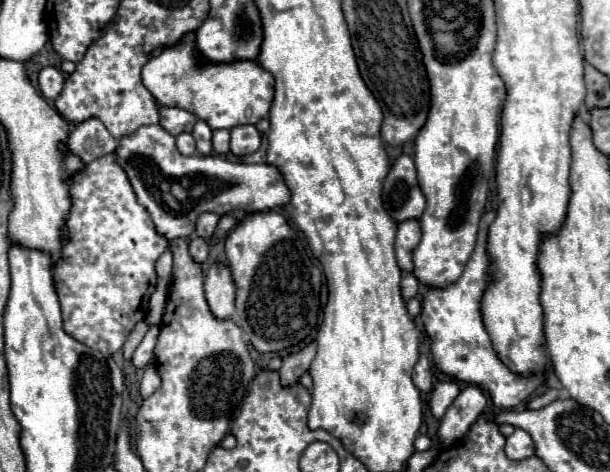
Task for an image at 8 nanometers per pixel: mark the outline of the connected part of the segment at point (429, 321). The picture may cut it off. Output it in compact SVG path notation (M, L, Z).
M489 211L481 217L481 225L479 225L479 237L477 237L477 245L473 255L469 257L463 275L459 277L459 281L455 281L453 285L445 287L445 289L429 289L425 291L423 297L423 327L427 331L427 337L431 339L431 355L433 355L433 363L435 367L449 375L455 381L463 381L463 383L471 383L471 385L479 385L479 387L487 387L491 401L495 403L495 407L501 409L511 409L523 401L529 399L529 395L543 383L543 375L529 375L529 377L517 377L513 375L497 357L497 353L491 347L489 335L483 327L483 319L481 319L481 311L479 311L479 301L481 295L487 287L487 265L489 265L489 257L485 251L485 241L487 241L487 229L491 225L491 221L495 219L495 213Z

